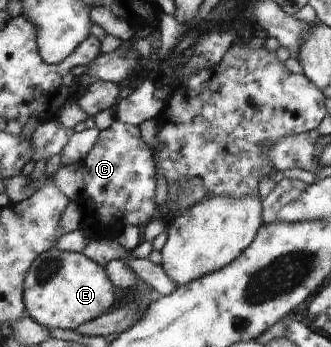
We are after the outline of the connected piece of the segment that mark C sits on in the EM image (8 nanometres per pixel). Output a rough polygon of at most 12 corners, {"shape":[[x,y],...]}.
{"shape":[[115,120],[82,160],[100,219],[154,217],[156,167],[138,127]]}

